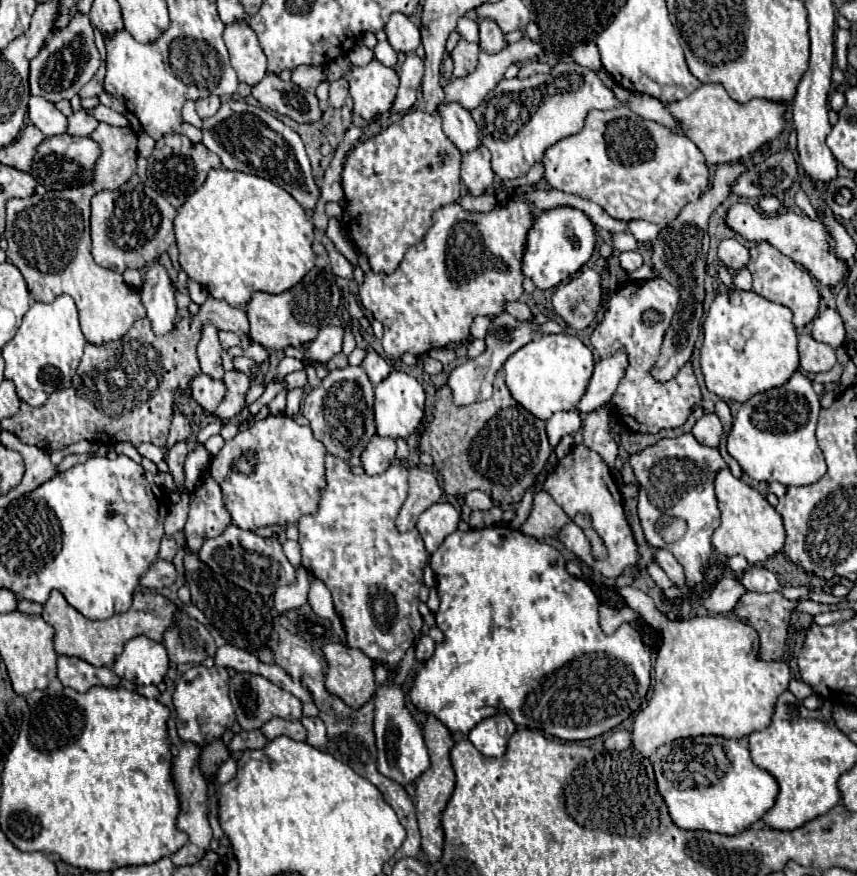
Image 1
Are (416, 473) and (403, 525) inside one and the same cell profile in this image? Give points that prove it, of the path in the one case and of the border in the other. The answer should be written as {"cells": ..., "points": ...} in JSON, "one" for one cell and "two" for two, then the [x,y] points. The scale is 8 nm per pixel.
{"cells":"one","points":[[407,509]]}

